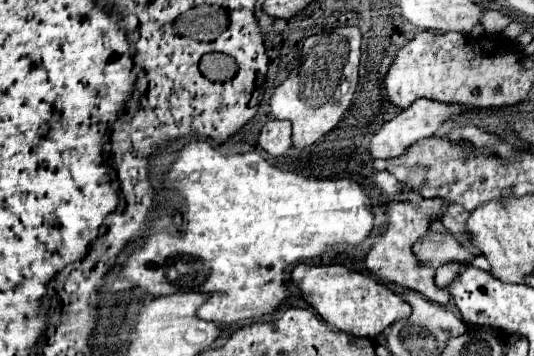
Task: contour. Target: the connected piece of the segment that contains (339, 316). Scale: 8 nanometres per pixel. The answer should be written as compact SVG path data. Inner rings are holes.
M298 264L292 270L292 282L300 288L304 300L316 308L316 312L334 328L350 332L354 336L374 338L386 326L400 318L410 316L410 304L406 304L398 294L394 294L388 286L358 274L346 266L312 266Z

